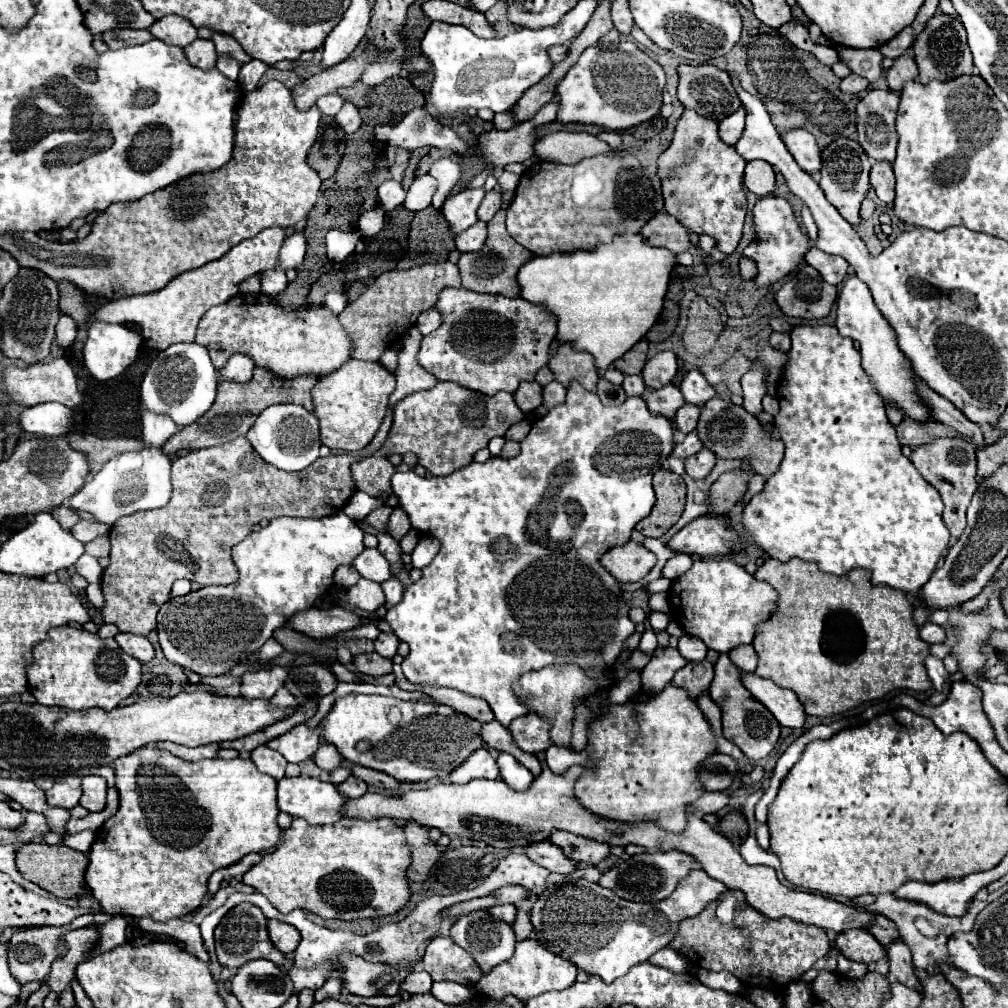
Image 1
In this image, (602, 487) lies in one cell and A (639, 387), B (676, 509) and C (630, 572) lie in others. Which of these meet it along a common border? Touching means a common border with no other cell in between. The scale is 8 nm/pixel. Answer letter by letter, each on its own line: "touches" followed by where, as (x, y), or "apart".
A: touches (635, 396)
B: touches (654, 496)
C: touches (607, 551)

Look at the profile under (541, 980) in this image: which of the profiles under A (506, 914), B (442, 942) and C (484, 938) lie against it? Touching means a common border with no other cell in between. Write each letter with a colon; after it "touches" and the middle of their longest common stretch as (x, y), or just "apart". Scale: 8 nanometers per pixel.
A: apart
B: touches (478, 979)
C: touches (502, 961)

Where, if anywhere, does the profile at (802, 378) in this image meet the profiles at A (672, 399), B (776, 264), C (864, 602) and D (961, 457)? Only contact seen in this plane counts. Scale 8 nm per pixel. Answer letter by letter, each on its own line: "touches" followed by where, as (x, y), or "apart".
A: apart
B: apart
C: touches (808, 561)
D: touches (935, 489)

